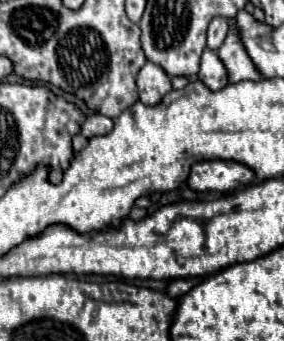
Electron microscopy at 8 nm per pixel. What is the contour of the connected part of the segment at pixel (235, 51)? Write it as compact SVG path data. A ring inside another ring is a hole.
M229 19L229 33L217 53L229 71L229 83L239 83L245 79L251 79L251 81L261 79L261 73L257 71L255 63L245 51L245 45L241 43L241 35L237 31L235 19Z

